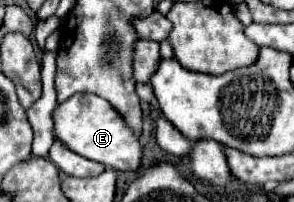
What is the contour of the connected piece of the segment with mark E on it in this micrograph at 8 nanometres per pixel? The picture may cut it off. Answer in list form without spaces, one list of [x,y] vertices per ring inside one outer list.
[[[74,94],[54,112],[54,138],[62,140],[76,154],[110,166],[114,170],[138,170],[142,164],[142,144],[138,134],[126,126],[122,114],[104,98],[96,94]]]

